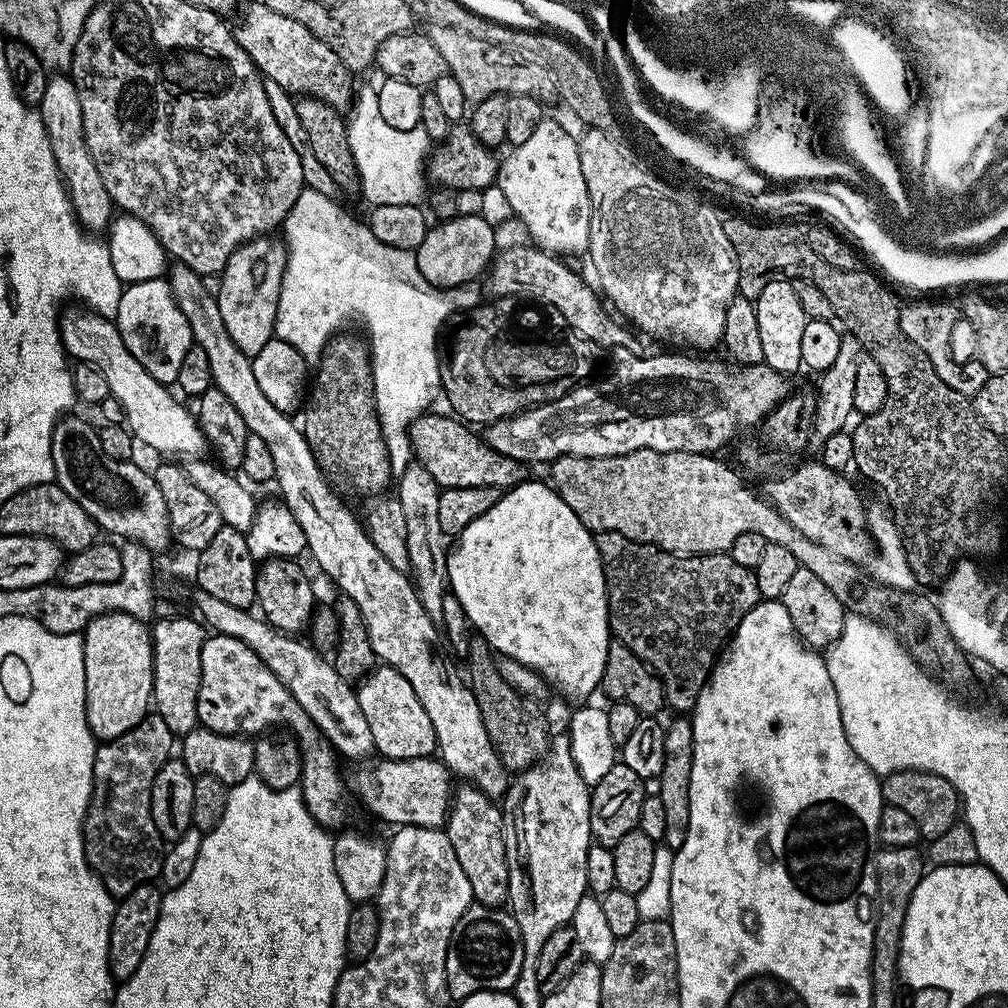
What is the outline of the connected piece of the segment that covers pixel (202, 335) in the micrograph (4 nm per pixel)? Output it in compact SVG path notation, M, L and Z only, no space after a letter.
M176 262L171 265L166 279L172 287L178 310L182 310L190 326L194 343L206 350L214 387L234 402L234 410L242 414L242 422L246 422L249 433L266 442L266 450L270 450L270 458L274 458L275 487L280 487L283 504L294 514L298 526L302 526L302 534L306 534L307 555L312 555L317 566L344 591L341 593L358 606L377 661L398 670L398 674L414 686L414 694L418 694L418 702L422 702L422 710L426 710L434 726L439 759L444 761L453 777L460 779L461 776L461 781L471 782L488 797L503 797L508 791L510 773L498 758L490 734L486 734L482 710L478 710L471 687L463 679L460 681L436 653L438 624L426 614L415 583L401 569L390 566L390 562L382 558L357 513L355 516L332 493L329 477L316 463L316 456L297 421L295 424L291 415L280 413L263 394L254 376L251 359L237 346L234 338L230 338L230 330L226 330L226 322L222 322L222 310L215 295L206 290L204 277L190 270L190 266Z

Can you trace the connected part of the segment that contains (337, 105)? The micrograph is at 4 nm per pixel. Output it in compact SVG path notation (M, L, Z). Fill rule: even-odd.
M267 3L248 4L240 12L240 21L234 24L234 35L238 46L252 59L256 71L282 86L289 94L316 96L337 110L349 107L354 96L353 77L338 54L334 54L326 42L314 38L302 22L286 18L286 14L274 14Z

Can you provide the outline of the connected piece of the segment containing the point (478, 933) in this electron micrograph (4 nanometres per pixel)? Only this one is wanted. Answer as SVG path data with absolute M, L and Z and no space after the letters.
M474 902L458 918L446 954L446 982L453 1001L470 998L479 992L508 992L515 989L522 970L522 934L511 911L503 907L487 908Z

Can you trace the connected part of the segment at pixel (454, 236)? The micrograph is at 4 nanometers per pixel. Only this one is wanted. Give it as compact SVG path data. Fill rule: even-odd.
M456 215L452 220L442 220L429 227L426 238L422 238L422 242L414 249L418 270L426 282L438 289L447 290L471 285L475 276L480 276L483 272L485 275L498 249L493 221L484 219L483 215Z

